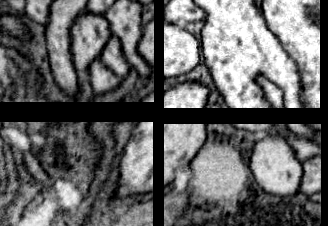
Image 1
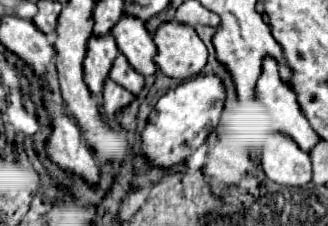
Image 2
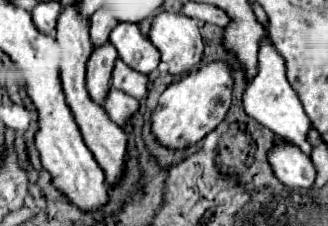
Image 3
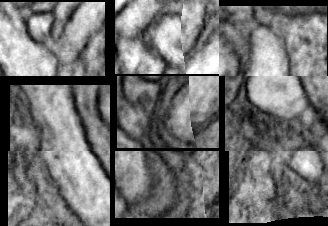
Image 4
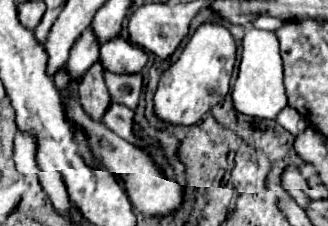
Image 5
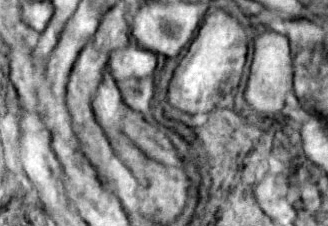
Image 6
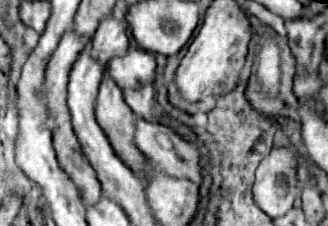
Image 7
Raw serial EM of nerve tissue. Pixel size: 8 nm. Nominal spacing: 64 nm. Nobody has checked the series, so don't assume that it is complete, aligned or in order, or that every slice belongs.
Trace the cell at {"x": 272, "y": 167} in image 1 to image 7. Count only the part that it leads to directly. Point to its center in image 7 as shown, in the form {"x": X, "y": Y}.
{"x": 313, "y": 207}

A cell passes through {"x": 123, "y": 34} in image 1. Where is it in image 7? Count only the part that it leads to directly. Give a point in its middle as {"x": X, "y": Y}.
{"x": 137, "y": 69}

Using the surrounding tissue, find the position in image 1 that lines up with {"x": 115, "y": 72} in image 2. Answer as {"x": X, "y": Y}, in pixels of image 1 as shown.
{"x": 105, "y": 61}

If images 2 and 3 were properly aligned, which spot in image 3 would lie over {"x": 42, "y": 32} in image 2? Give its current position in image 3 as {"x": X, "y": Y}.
{"x": 42, "y": 32}

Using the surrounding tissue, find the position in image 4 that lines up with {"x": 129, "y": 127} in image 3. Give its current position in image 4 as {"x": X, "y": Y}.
{"x": 138, "y": 134}

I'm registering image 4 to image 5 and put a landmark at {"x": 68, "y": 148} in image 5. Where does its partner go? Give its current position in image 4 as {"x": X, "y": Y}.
{"x": 87, "y": 159}

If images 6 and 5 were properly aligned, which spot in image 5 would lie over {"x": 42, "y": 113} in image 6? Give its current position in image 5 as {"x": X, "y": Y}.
{"x": 32, "y": 112}

